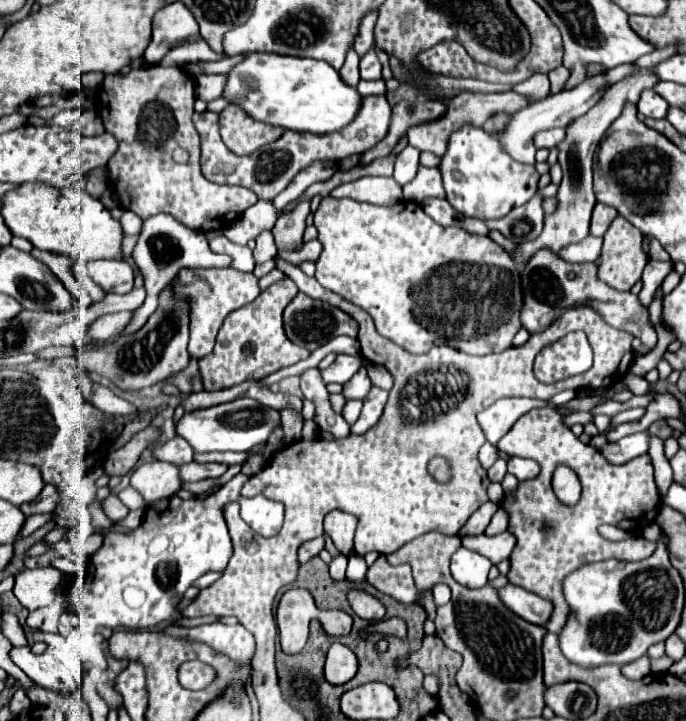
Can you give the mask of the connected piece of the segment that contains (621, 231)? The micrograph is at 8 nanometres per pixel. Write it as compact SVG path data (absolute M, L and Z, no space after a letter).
M617 216L603 238L599 280L617 290L629 290L641 278L647 264L641 240L643 234L623 216Z

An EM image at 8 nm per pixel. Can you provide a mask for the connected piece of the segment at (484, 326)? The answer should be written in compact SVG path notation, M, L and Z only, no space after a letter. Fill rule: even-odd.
M323 198L317 212L315 212L315 226L319 230L319 242L323 244L323 252L319 256L317 262L317 282L331 290L337 292L341 298L345 298L347 302L363 308L365 312L369 312L377 324L377 332L389 340L393 340L395 344L399 344L401 348L405 348L411 354L423 354L427 350L431 350L431 346L435 344L443 344L445 342L445 326L447 326L447 344L455 350L467 352L467 354L475 354L475 356L483 356L483 354L491 354L491 352L501 352L505 348L509 348L513 344L513 336L521 330L521 308L523 308L523 288L519 284L519 270L513 262L513 258L499 246L495 244L491 238L487 236L477 236L477 234L469 234L463 228L443 228L437 222L433 222L419 204L415 202L399 202L393 206L375 206L375 204L367 204L367 202L355 202L349 198Z

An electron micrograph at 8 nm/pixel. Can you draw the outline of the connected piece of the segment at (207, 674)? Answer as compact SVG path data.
M185 662L179 668L179 682L183 688L191 688L191 690L203 690L207 688L211 682L215 680L215 670L207 664L197 664L193 662Z

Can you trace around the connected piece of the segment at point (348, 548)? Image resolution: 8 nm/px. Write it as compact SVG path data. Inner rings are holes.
M333 510L325 516L325 534L333 540L335 548L343 554L343 556L351 556L353 554L353 534L357 528L357 516L341 512L341 510Z

